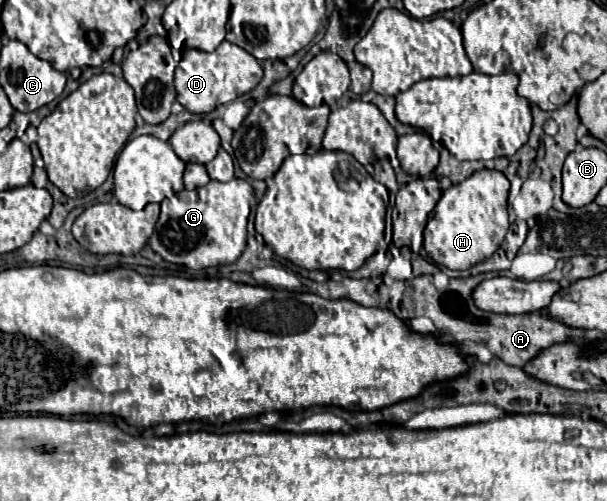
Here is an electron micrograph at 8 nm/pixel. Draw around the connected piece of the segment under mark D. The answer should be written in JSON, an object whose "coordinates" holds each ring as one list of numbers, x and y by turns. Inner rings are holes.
{"coordinates":[[222,42,214,52,185,49,174,73,176,99,192,114,206,114,220,104,232,102,250,92,262,80,262,66,258,60,232,42]]}

